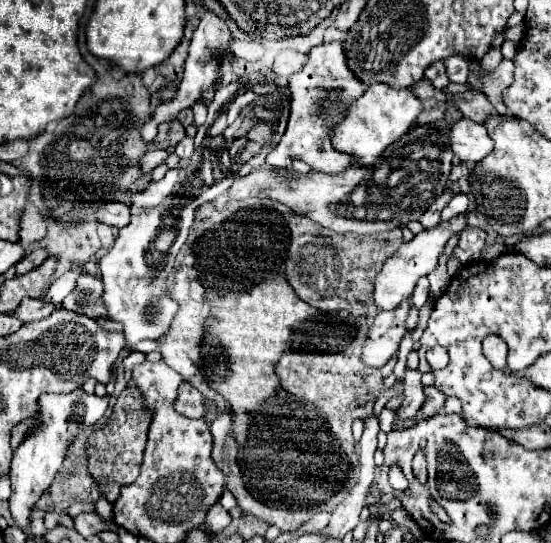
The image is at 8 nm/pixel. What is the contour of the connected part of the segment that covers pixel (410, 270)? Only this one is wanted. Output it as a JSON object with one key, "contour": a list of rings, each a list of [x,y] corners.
{"contour":[[[456,217],[456,221],[440,223],[434,229],[426,229],[426,231],[418,233],[412,241],[404,243],[392,257],[388,257],[382,271],[372,279],[372,285],[374,285],[372,299],[374,299],[376,309],[390,311],[390,309],[396,309],[404,299],[410,299],[418,279],[438,267],[438,257],[444,251],[444,245],[450,239],[450,235],[460,235],[460,231],[464,227],[466,227],[466,217]]]}

